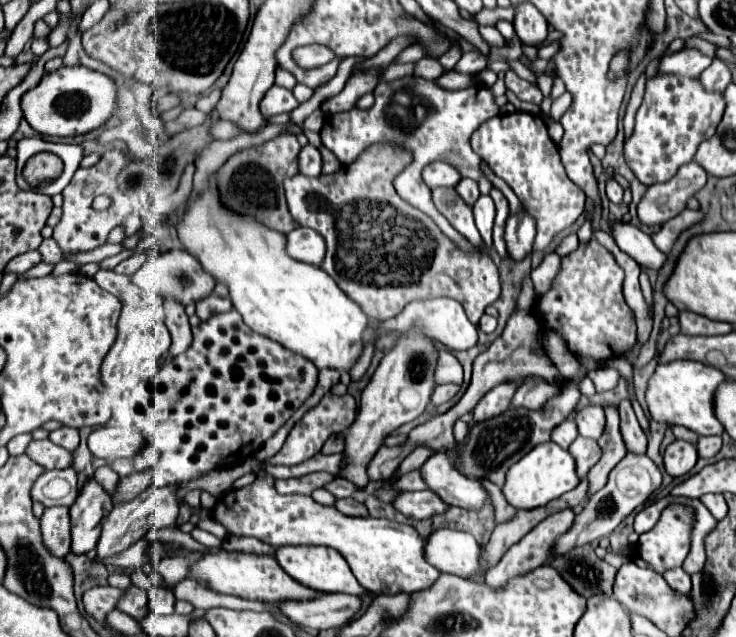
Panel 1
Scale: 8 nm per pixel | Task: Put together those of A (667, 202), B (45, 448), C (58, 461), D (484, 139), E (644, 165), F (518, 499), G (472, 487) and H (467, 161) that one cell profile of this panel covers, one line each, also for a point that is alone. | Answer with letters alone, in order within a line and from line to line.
A
B C
D
E
F
G
H

